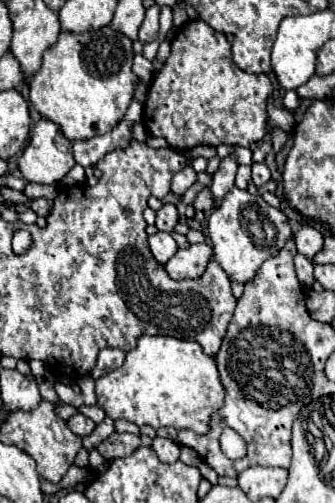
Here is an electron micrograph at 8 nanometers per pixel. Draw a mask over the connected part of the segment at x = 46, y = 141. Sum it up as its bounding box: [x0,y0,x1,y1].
[19,119,75,183]

